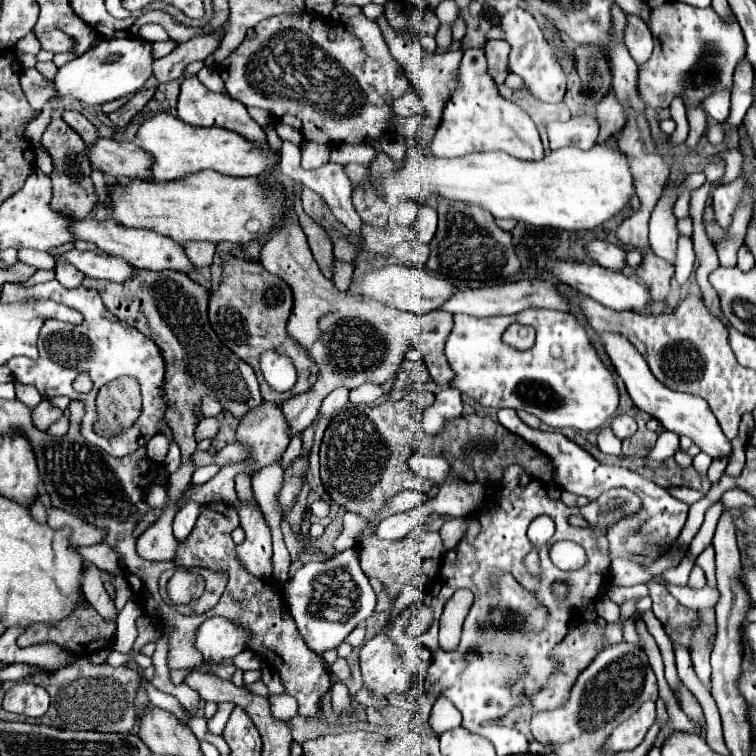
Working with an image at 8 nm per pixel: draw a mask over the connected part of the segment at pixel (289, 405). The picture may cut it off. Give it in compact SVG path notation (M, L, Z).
M294 212L286 216L280 228L276 228L270 240L264 244L260 262L270 274L276 274L290 284L294 292L294 310L288 322L288 332L310 352L320 368L320 380L314 384L312 390L308 390L306 394L298 394L282 404L290 438L302 434L316 420L320 402L334 388L356 388L366 382L384 384L386 380L390 380L398 372L406 348L414 342L420 344L422 358L430 370L432 380L440 386L452 382L452 368L448 368L448 360L444 360L444 340L448 340L454 324L452 314L434 310L416 316L368 300L354 292L336 290L334 284L318 270L318 264L312 258L306 236Z

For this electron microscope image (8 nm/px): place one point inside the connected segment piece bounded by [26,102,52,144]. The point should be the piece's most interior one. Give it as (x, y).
(34, 130)

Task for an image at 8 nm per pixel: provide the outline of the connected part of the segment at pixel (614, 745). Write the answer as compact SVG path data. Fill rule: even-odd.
M644 702L640 710L636 710L624 724L620 724L608 742L604 744L606 752L618 752L618 750L628 750L636 748L642 738L646 736L646 730L654 724L656 720L656 706L654 702Z

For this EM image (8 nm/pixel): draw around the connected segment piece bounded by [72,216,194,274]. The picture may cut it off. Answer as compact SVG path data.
M84 218L78 220L72 226L72 232L76 234L78 240L88 240L94 242L98 248L106 250L112 256L122 256L128 262L132 262L136 268L144 270L178 270L184 274L190 274L194 270L194 264L188 260L184 248L176 244L174 240L168 240L168 236L160 236L156 232L148 232L144 228L124 228L122 224L116 224L116 220L96 220L96 218Z

